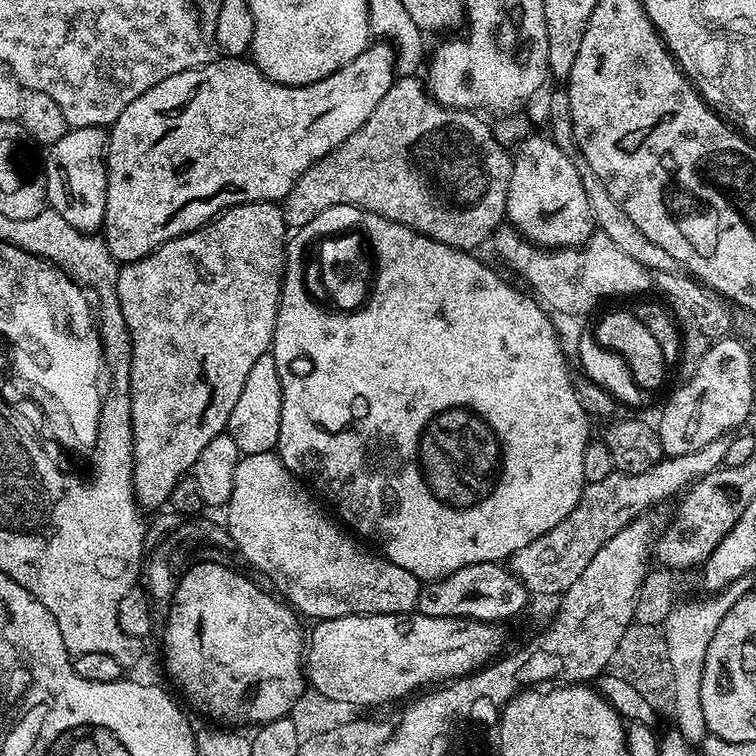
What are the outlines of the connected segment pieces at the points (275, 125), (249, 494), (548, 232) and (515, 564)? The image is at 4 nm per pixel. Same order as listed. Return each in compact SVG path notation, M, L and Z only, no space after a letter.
M372 42L369 43L366 50L362 50L362 54L358 54L358 58L346 62L346 66L334 70L334 74L313 84L303 84L302 86L279 84L263 76L251 59L217 58L211 64L182 70L182 74L170 74L170 78L162 78L162 82L150 86L150 90L146 90L146 94L134 98L134 102L130 102L130 106L126 106L126 110L122 110L122 114L118 114L118 118L110 125L106 149L108 170L106 214L102 225L102 235L110 254L121 265L126 265L150 254L158 246L162 246L174 238L201 228L209 220L216 219L221 212L228 211L229 208L263 200L283 202L290 194L290 190L294 190L294 182L298 182L298 178L302 178L302 174L306 174L306 170L310 170L310 166L314 166L323 156L330 154L338 146L342 146L342 142L346 142L346 138L350 138L350 134L354 134L354 130L358 130L362 126L362 122L366 122L366 118L370 118L370 114L374 114L374 110L378 106L378 102L382 102L386 90L390 90L390 86L395 84L398 79L396 61L397 50L391 43Z
M275 451L241 455L238 470L234 470L234 490L226 505L226 523L236 543L235 551L241 552L262 575L269 576L276 583L275 591L301 617L313 616L313 621L319 622L343 616L411 613L420 597L422 581L410 570L394 566L383 554L359 548L357 541L331 515L328 517L308 497L309 489L300 484Z
M530 134L515 149L506 198L506 220L521 236L541 248L579 248L593 234L591 206L582 190L581 179L573 163L547 135Z
M721 438L702 446L702 450L694 450L682 456L670 456L658 461L650 470L642 474L626 474L625 472L612 472L610 478L602 478L602 482L585 484L584 492L580 495L578 506L554 526L546 534L534 538L522 550L518 550L510 557L510 571L518 577L533 597L563 596L575 580L590 566L590 558L622 530L634 518L645 515L655 504L663 500L679 497L689 486L696 483L715 468L723 465L726 458L728 440Z

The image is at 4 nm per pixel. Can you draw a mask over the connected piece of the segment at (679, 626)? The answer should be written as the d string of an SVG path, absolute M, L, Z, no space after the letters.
M720 598L708 599L712 600L677 603L662 625L662 635L667 642L671 670L673 703L670 710L674 712L677 722L674 726L676 731L694 746L701 745L709 733L701 706L701 680L706 650L709 649L710 639L730 607L727 599L725 601L716 600Z

